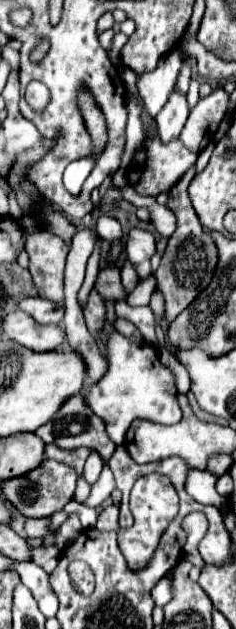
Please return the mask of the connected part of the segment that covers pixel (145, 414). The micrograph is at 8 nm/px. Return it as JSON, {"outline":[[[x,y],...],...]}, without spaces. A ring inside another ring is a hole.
{"outline":[[[114,332],[108,342],[108,372],[98,384],[92,384],[88,390],[82,390],[88,406],[104,418],[106,430],[112,442],[122,444],[126,430],[132,420],[144,418],[158,424],[174,424],[182,418],[178,406],[178,390],[174,384],[174,372],[154,360],[154,346],[150,344],[132,344],[122,334]]]}

